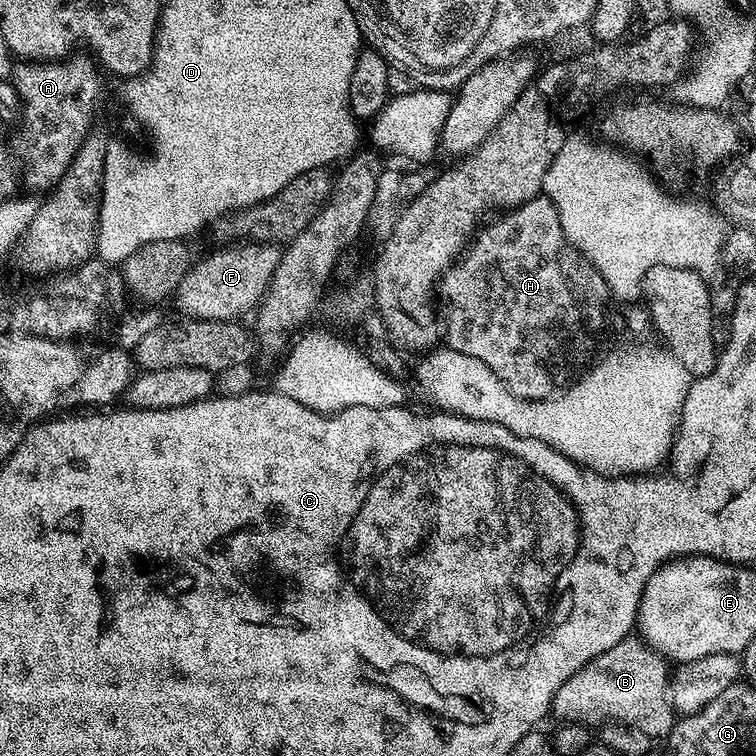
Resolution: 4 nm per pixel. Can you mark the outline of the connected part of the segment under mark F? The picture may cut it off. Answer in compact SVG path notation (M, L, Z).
M236 242L220 247L224 248L210 253L201 264L193 263L176 288L174 301L181 317L239 321L244 318L240 316L251 313L263 301L278 268L281 249L275 243L261 242Z

